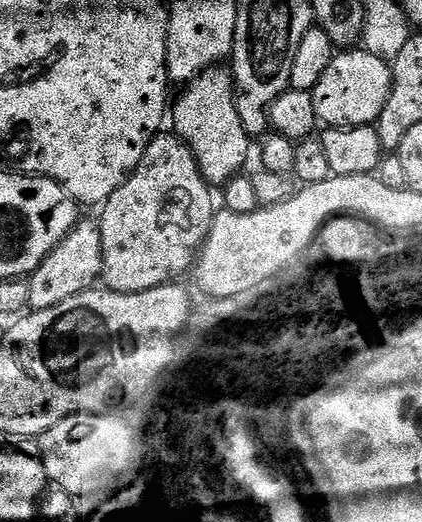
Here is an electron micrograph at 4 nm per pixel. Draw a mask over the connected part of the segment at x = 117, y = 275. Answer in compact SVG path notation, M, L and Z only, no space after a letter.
M158 133L149 143L147 152L143 152L143 160L139 160L132 176L104 202L100 211L102 214L99 225L103 236L101 278L104 285L115 292L147 292L156 286L170 285L174 280L180 279L177 278L180 274L188 275L213 226L214 191L201 175L199 164L188 144L178 138L176 133L165 133Z

